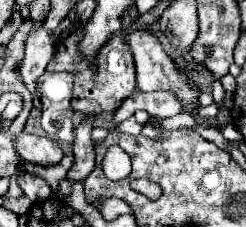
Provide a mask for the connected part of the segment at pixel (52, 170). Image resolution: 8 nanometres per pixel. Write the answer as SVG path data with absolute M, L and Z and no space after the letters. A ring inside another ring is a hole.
M64 156L56 166L48 166L48 168L38 168L38 166L32 166L32 164L26 164L24 160L20 160L20 166L24 166L24 168L26 168L28 172L32 172L32 174L44 178L44 180L50 184L50 188L52 188L50 198L52 198L52 200L58 200L60 182L62 182L62 178L66 176L68 168L72 166L72 160L74 160L72 156Z

